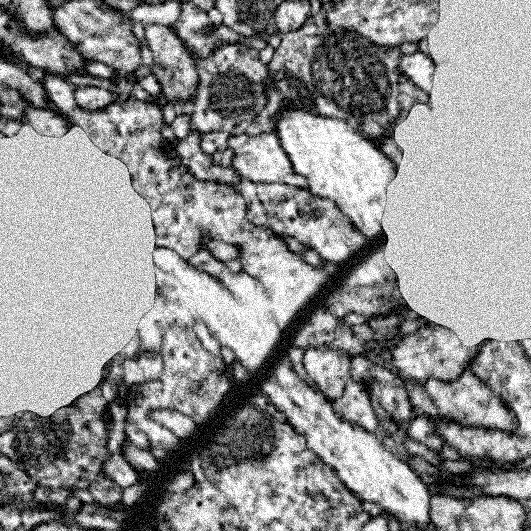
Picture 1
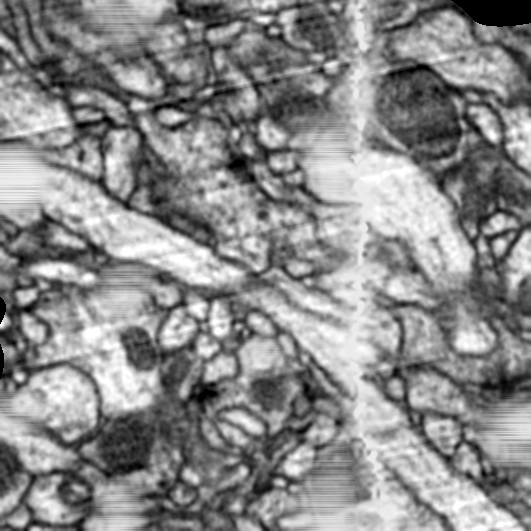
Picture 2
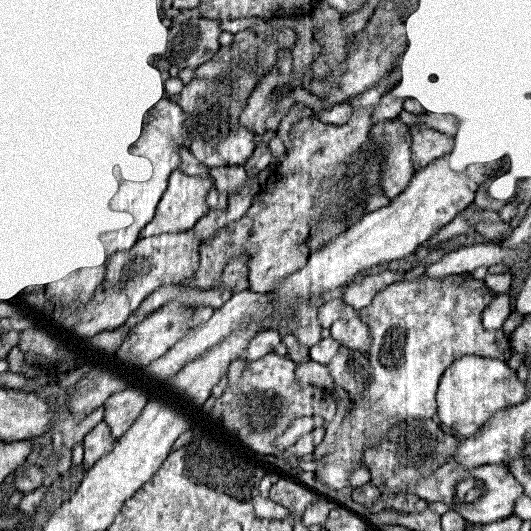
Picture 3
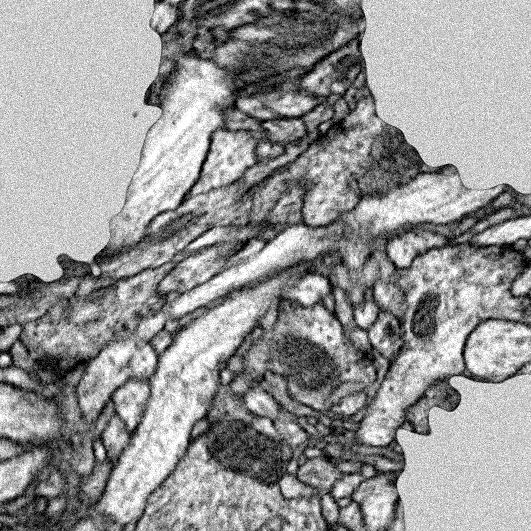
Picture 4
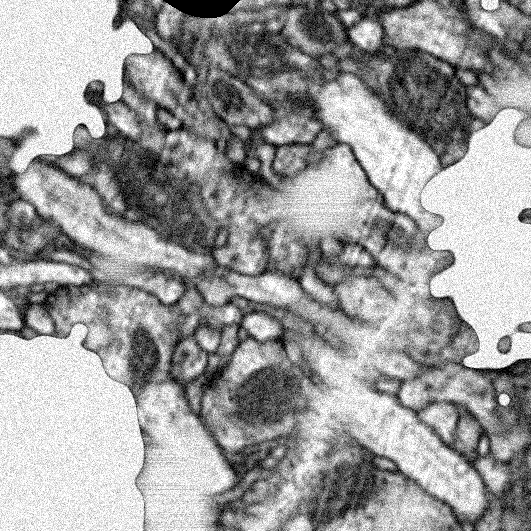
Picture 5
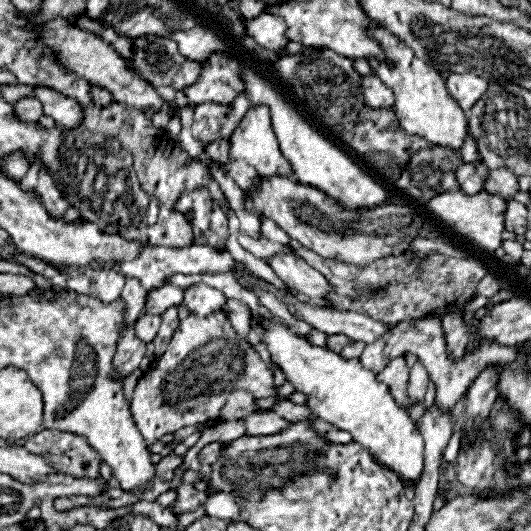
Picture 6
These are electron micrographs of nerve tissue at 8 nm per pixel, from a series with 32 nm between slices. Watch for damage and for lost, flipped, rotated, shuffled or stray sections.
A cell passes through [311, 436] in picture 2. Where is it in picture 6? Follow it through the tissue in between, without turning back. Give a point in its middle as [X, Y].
[263, 424]

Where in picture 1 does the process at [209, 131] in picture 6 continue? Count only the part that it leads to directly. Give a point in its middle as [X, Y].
[213, 142]

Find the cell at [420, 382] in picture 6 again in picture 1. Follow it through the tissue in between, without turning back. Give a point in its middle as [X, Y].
[353, 407]

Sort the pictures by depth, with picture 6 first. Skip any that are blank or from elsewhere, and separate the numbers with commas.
6, 5, 4, 3, 2, 1

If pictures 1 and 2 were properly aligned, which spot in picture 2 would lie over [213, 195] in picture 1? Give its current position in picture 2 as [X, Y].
[286, 213]

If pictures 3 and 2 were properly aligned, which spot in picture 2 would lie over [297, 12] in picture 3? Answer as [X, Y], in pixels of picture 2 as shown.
[202, 12]

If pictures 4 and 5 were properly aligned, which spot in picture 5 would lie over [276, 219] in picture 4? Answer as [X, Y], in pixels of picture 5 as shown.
[294, 258]

